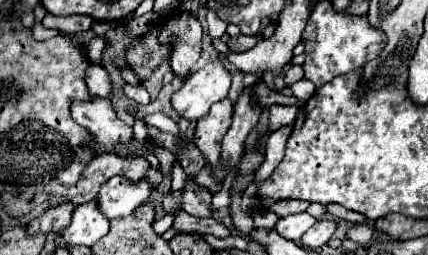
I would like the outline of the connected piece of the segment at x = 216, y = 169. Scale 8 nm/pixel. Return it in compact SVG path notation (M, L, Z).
M223 99L211 107L211 113L207 117L201 117L197 121L195 131L195 145L203 153L205 165L211 169L211 177L219 183L223 183L227 171L231 171L231 167L223 165L221 161L221 139L231 127L231 113L231 99Z

